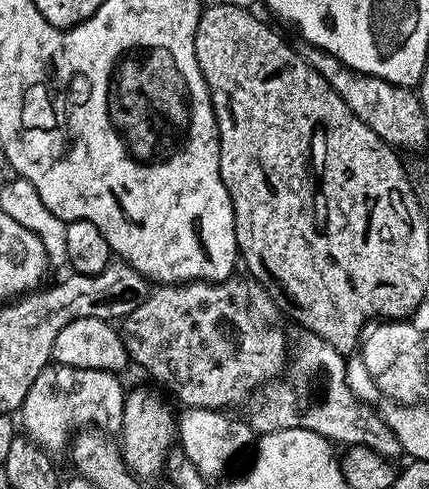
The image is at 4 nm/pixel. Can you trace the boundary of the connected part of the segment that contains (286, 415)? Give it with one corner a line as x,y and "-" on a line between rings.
305,330
297,334
299,336
292,340
292,359
288,364
290,388
285,384
285,379
279,378
265,385
253,397
254,420
249,425
255,433
303,428
320,434
338,446
367,444
384,457
399,455
398,440
390,428
382,423
381,416
364,406
363,401
355,396
348,379
348,368
346,372
347,357
328,346
328,342
316,334

